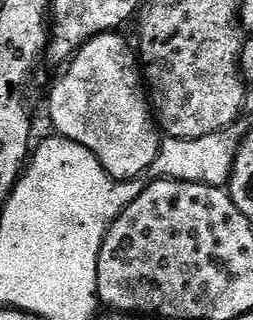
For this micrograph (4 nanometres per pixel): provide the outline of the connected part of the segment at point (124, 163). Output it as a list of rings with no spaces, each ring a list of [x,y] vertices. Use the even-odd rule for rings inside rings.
[[[117,31],[105,32],[89,40],[78,49],[73,60],[69,61],[66,73],[54,84],[50,92],[48,115],[57,135],[84,146],[104,166],[104,170],[115,180],[134,180],[145,174],[152,162],[156,162],[158,151],[162,148],[158,122],[154,118],[148,89],[140,67],[140,61],[132,51],[132,44]]]

